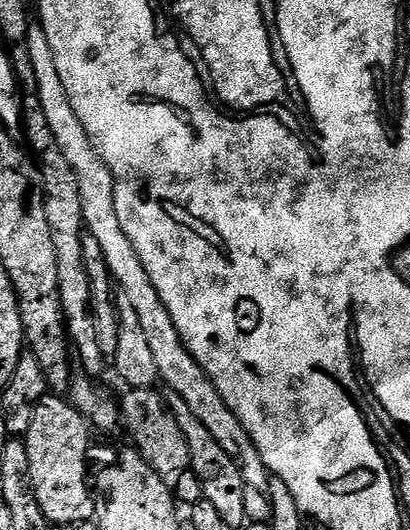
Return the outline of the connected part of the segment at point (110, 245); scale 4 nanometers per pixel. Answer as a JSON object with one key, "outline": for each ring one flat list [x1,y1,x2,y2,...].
{"outline":[[33,22,27,35,27,57,33,62,33,75,37,78,37,94,41,98,41,110,45,110,45,118,49,121,49,130,53,130,53,138,57,138,57,146,61,146,61,154,73,166,73,174,77,174,79,201,83,214,83,227,86,235,97,238,101,246,101,254,105,254,105,264,111,272,114,287,122,296,129,298,139,315,141,327,147,336,153,359,157,361,157,374,165,385,167,392,185,398,189,410,193,410,193,418,201,422,217,438,219,449,239,468,239,476,246,486,266,492,272,475,267,471,265,462,257,450,257,446,249,438,245,426,229,410,225,398,217,390,217,386,207,377,207,372,193,358,193,354,185,346,177,326,173,326,173,318,169,318,169,310,165,310,165,302,161,302,161,294,157,294,157,286,149,279,145,266,141,266,141,258,137,258,137,250,133,250,133,242,129,242,125,230,121,230,121,221,117,219,117,202,115,201,115,179,105,166,105,162,97,154,93,142,89,142,89,134,85,134,85,126,81,126,81,118,77,118,77,110,69,102,69,94,65,94,65,82,61,82,61,73,57,70,57,61,53,59,53,50,49,47,49,38,45,38,42,24]]}

